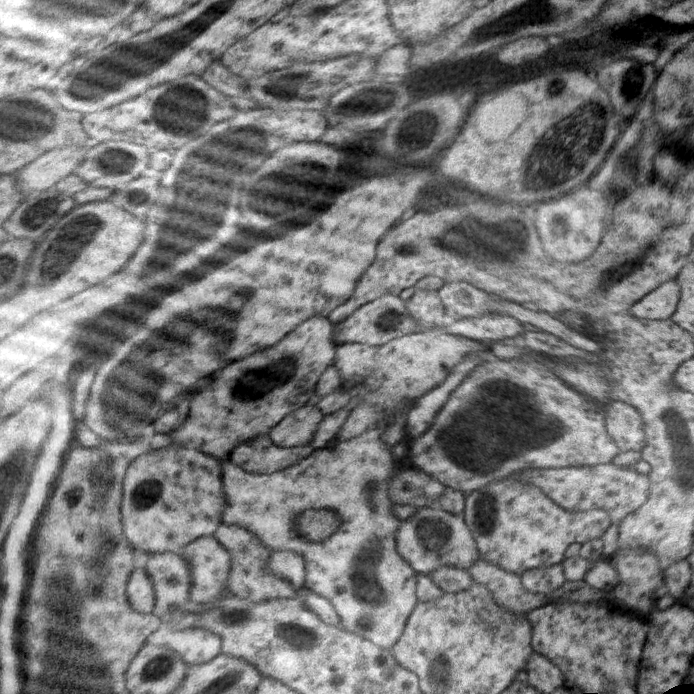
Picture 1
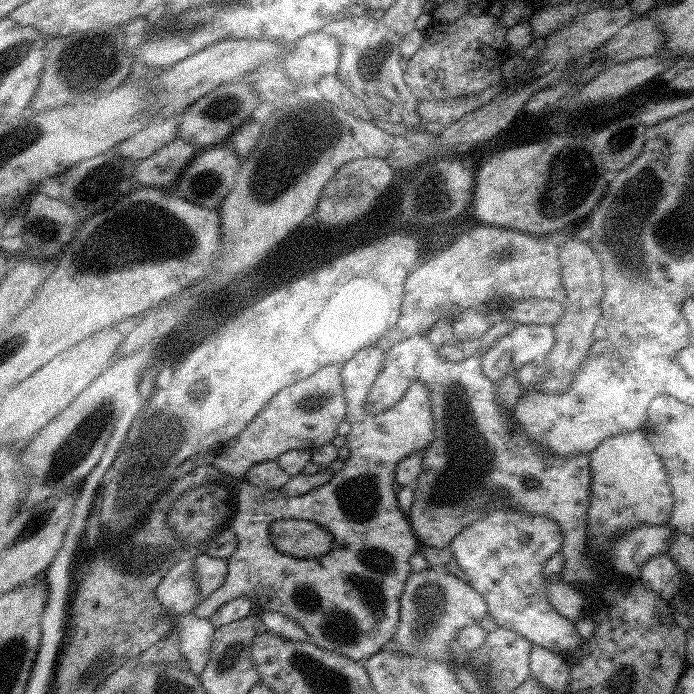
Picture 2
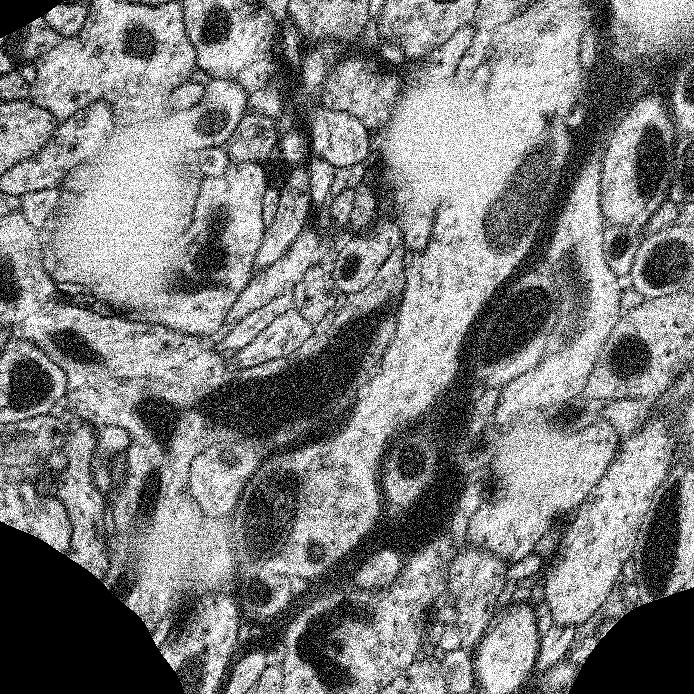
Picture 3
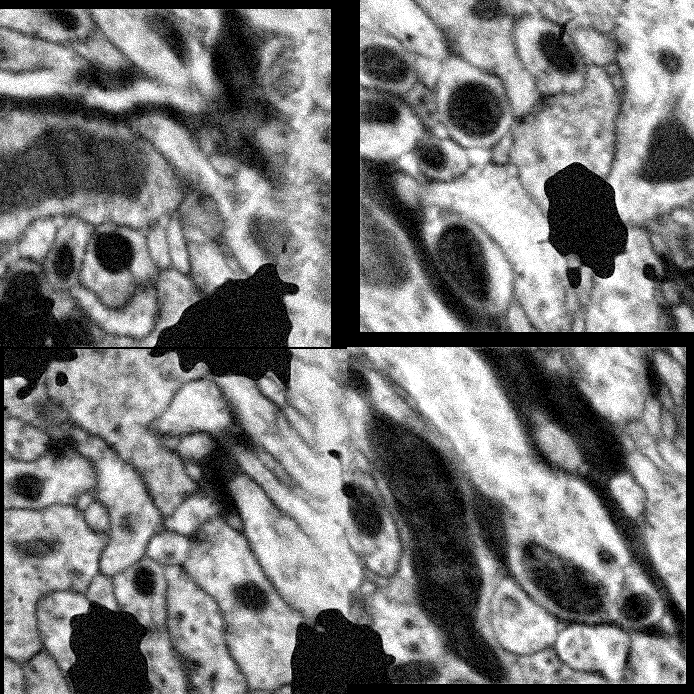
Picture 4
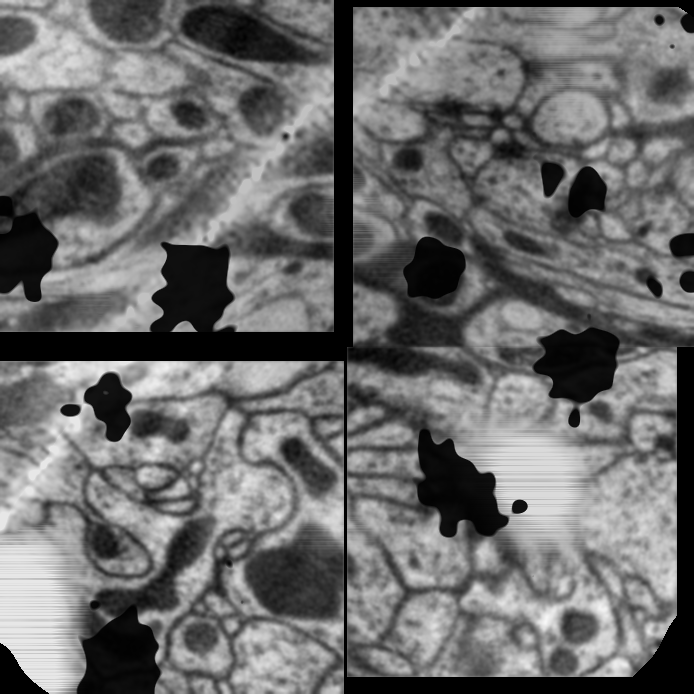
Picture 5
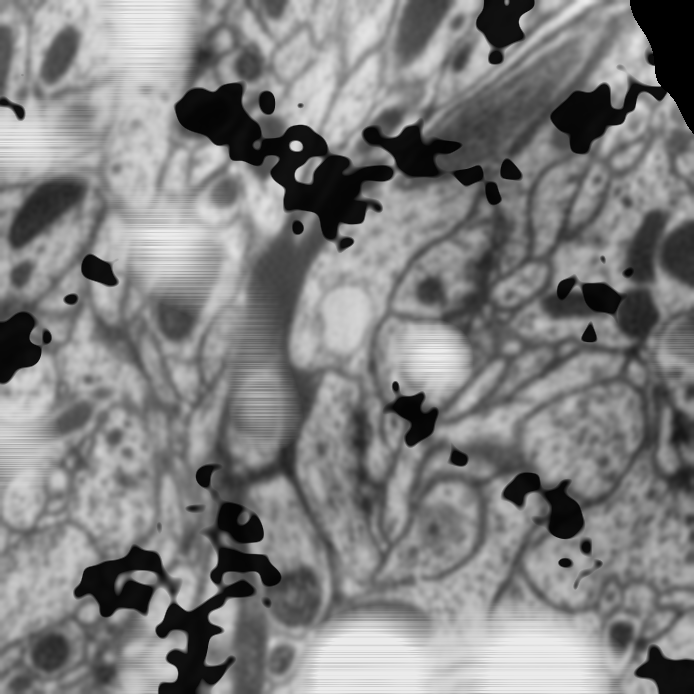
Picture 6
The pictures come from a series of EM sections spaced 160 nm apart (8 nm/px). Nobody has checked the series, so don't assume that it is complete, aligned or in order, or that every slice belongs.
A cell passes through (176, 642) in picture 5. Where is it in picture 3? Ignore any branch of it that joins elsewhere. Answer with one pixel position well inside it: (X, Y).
(211, 121)

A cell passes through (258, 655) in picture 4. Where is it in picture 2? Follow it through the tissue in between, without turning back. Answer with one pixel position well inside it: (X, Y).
(485, 463)

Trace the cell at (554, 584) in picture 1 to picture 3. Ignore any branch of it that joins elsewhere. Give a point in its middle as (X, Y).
(78, 179)

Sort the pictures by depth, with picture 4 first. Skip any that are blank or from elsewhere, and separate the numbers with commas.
4, 3, 1, 5, 2, 6

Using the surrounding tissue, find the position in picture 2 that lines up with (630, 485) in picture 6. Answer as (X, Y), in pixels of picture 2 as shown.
(562, 563)

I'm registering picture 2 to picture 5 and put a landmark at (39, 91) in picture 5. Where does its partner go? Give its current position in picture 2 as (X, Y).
(46, 189)

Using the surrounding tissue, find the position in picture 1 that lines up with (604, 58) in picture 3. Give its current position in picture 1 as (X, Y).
(69, 341)

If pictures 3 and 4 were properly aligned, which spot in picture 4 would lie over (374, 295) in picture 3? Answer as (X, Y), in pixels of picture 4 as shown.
(350, 407)

